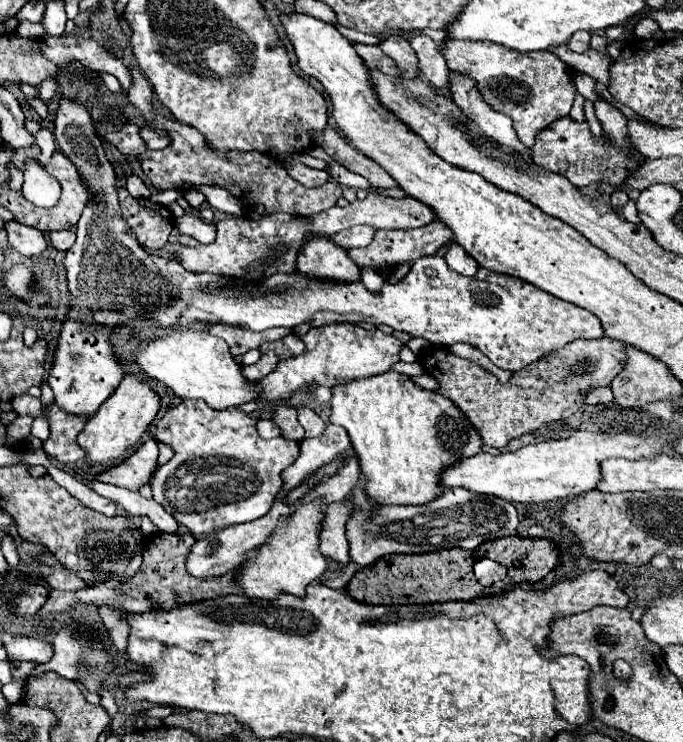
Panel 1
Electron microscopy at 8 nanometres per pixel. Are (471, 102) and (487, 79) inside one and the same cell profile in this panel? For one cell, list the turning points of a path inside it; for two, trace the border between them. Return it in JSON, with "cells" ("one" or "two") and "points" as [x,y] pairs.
{"cells":"two","points":[[451,70],[473,79],[476,82],[482,99],[494,111],[507,115],[513,121],[514,129],[522,143],[526,147],[532,148]]}

